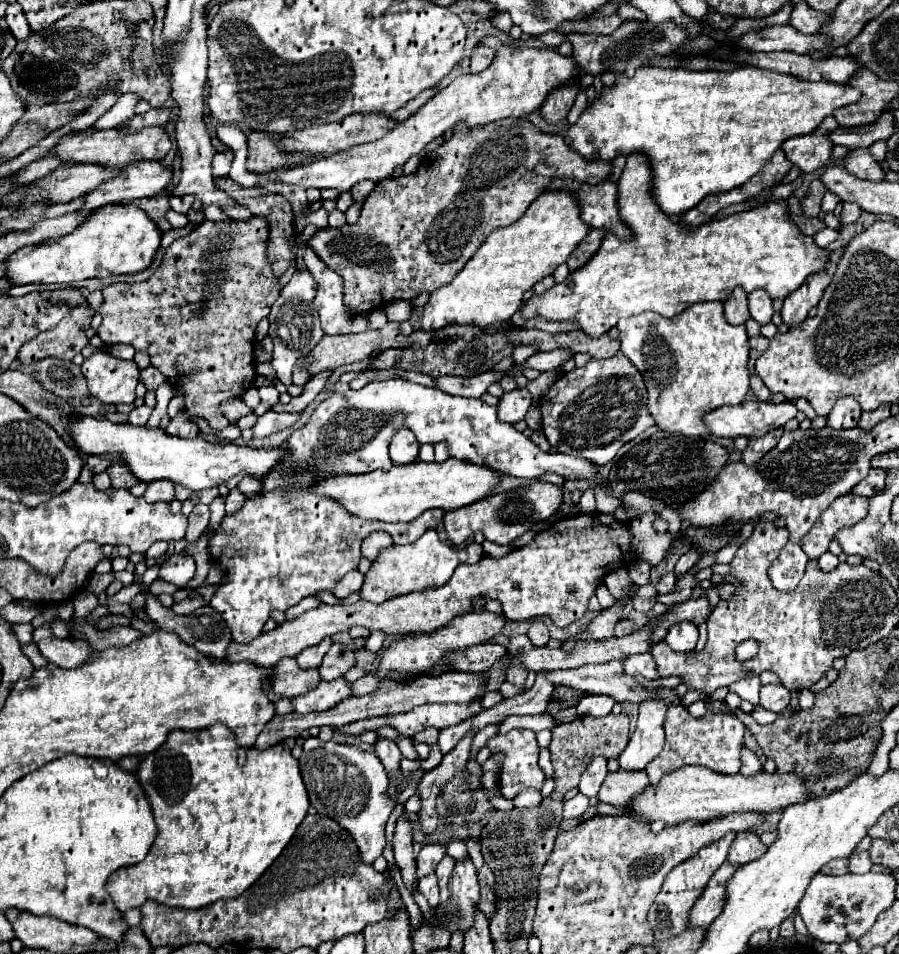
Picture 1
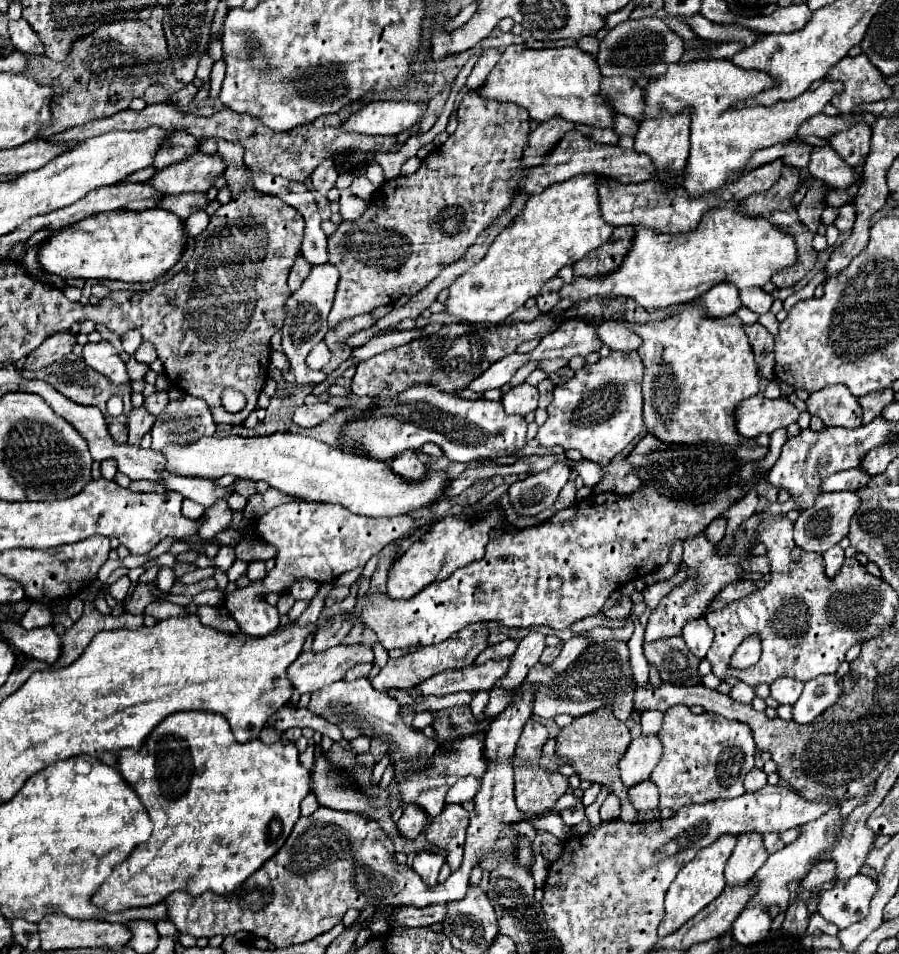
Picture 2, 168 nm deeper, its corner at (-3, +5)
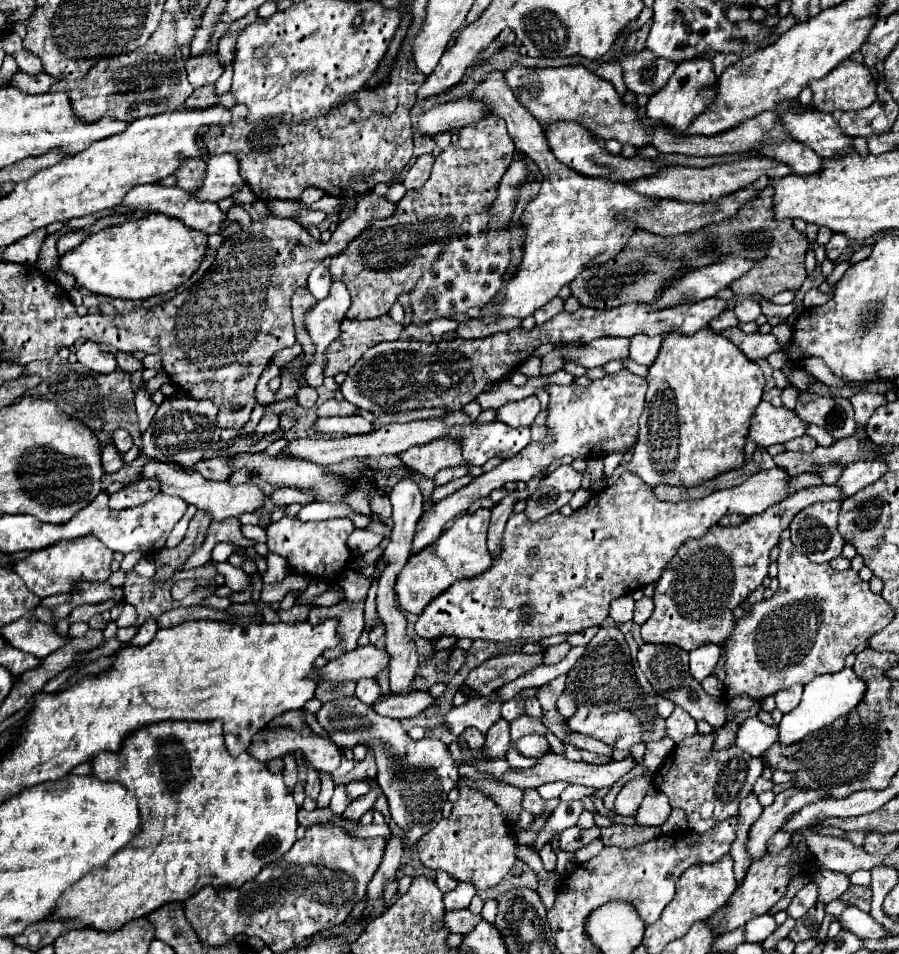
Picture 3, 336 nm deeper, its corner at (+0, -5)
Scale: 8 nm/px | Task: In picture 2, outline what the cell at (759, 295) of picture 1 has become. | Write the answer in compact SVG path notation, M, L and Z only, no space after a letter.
M751 287L751 289L745 289L739 293L741 295L741 301L745 307L749 307L751 311L763 315L763 313L769 313L771 309L771 303L773 303L773 295L771 293L765 293L761 287Z

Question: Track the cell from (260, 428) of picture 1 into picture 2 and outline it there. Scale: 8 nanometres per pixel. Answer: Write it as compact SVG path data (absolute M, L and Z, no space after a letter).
M315 403L315 405L299 405L291 417L291 421L299 427L315 427L329 415L337 411L335 405L329 403Z

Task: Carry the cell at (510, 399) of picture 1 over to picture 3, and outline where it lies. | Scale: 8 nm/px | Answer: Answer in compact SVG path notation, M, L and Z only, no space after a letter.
M526 397L522 401L506 403L496 411L496 419L510 425L510 427L522 427L532 425L536 415L540 413L540 401L536 397Z

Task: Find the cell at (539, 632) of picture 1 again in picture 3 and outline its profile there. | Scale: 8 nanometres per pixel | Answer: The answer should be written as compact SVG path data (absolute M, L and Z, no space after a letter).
M496 693L488 697L468 699L464 705L450 709L442 725L454 735L462 735L466 727L476 727L480 733L486 735L486 731L500 719L500 707L502 701Z

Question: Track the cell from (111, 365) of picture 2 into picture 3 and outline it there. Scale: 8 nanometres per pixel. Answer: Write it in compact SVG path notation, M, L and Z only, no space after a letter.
M86 341L84 345L78 347L76 355L78 355L78 361L82 365L90 367L96 373L112 373L112 371L116 371L116 359L114 359L114 355L108 353L108 351L102 351L98 343Z

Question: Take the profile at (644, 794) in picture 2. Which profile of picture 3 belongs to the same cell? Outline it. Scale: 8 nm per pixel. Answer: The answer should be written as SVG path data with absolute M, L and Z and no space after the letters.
M650 789L636 813L636 823L660 827L670 817L670 811L672 807L668 803L668 797L658 789Z

